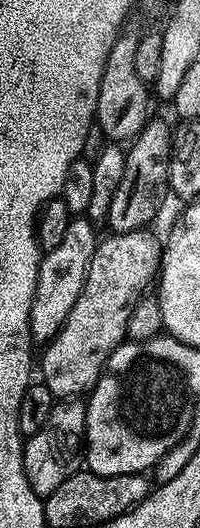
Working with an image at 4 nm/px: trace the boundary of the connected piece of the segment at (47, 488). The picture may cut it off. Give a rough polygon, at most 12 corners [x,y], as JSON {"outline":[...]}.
{"outline":[[60,399],[24,443],[24,474],[48,497],[82,465],[86,405]]}

